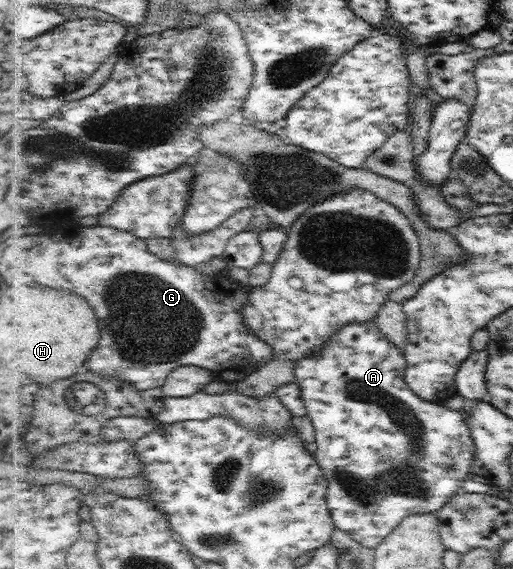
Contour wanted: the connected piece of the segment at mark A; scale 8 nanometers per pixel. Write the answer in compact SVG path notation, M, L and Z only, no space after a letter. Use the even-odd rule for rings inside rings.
M377 320L366 322L366 324L352 324L346 326L344 330L335 334L321 350L320 354L313 353L309 357L300 359L296 362L295 371L297 383L302 387L303 395L309 415L314 421L317 442L315 454L318 464L325 469L330 481L329 503L333 512L333 517L337 528L349 532L358 542L371 547L378 548L409 516L426 513L436 513L444 509L446 504L454 498L454 495L462 491L463 483L471 473L472 464L477 461L476 446L470 434L469 423L467 422L467 411L452 410L446 403L435 403L422 398L422 395L409 385L407 370L409 360L405 349L401 349L393 343L380 328Z

